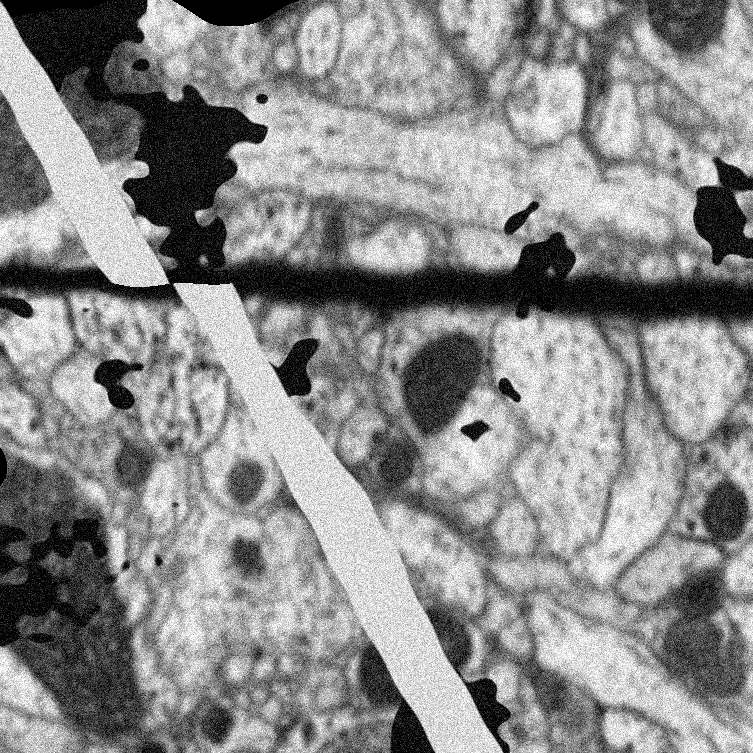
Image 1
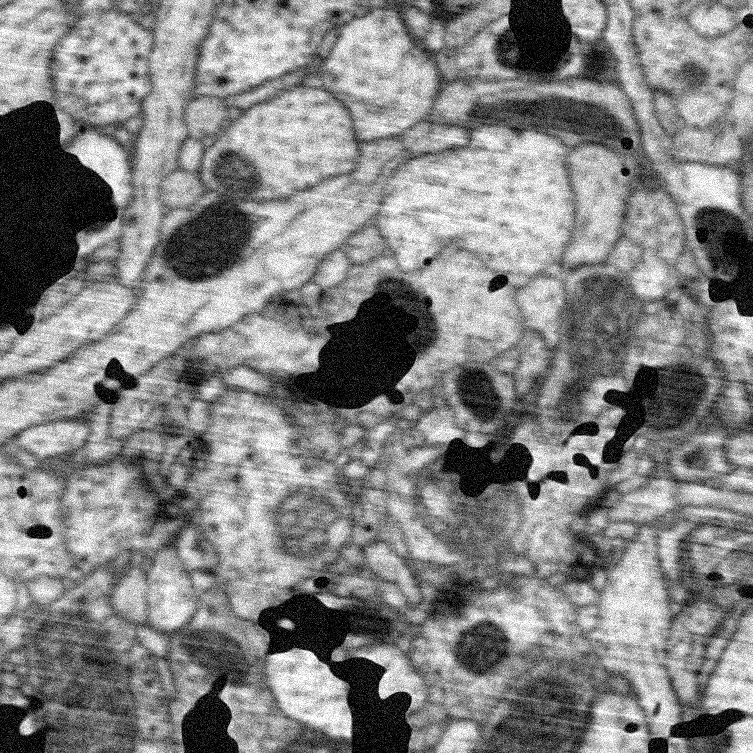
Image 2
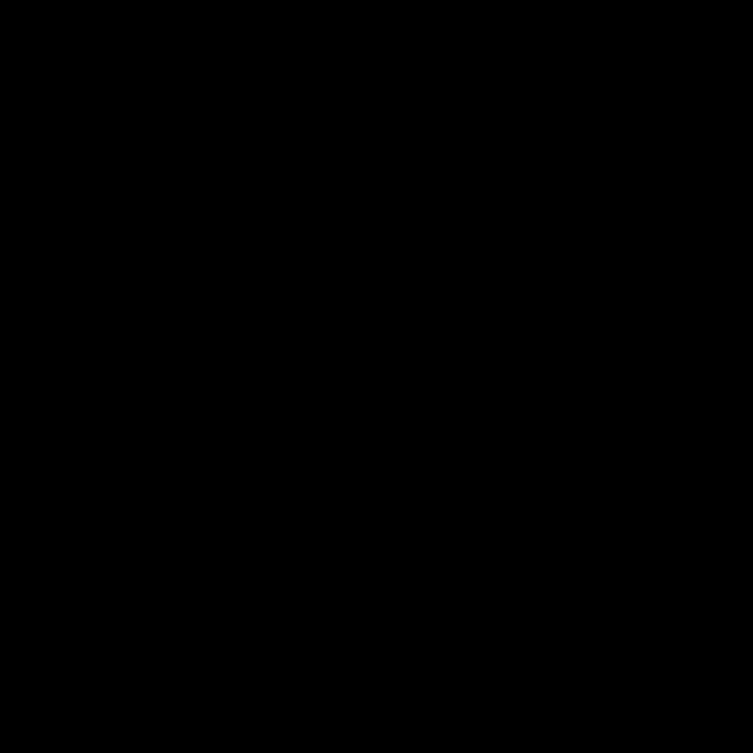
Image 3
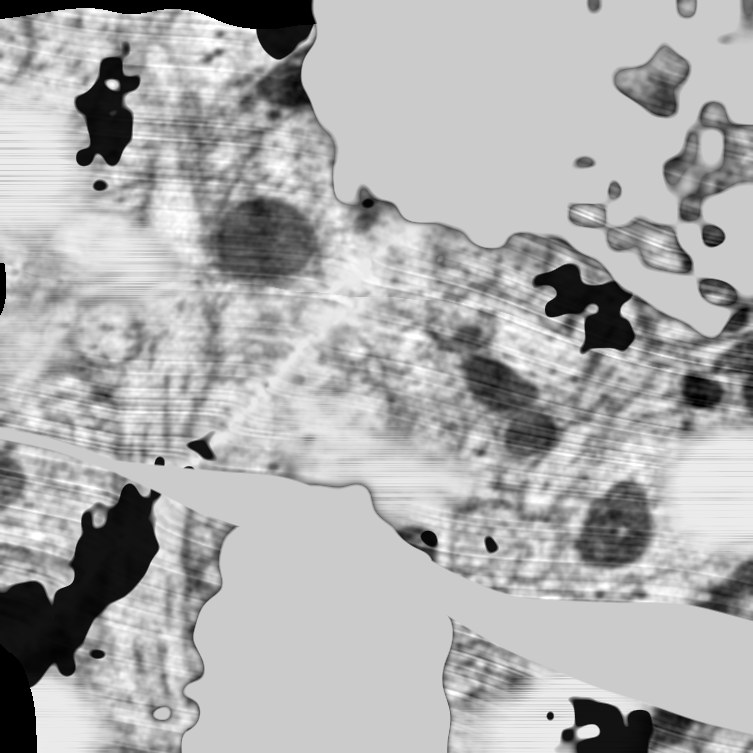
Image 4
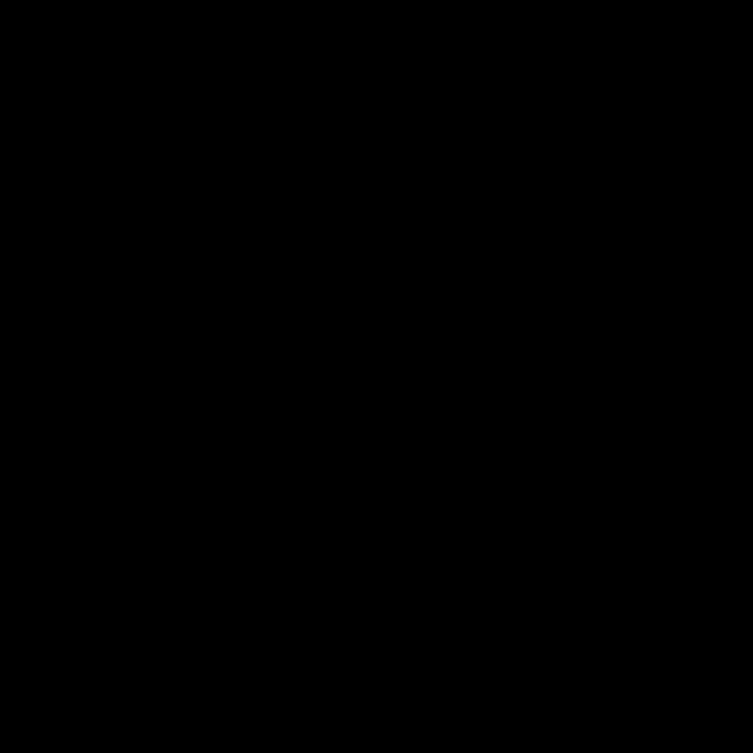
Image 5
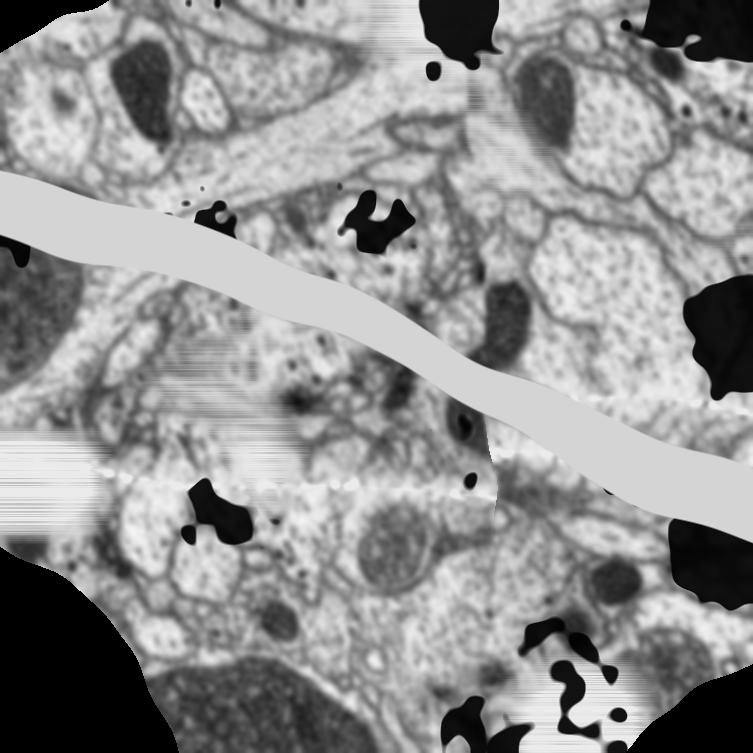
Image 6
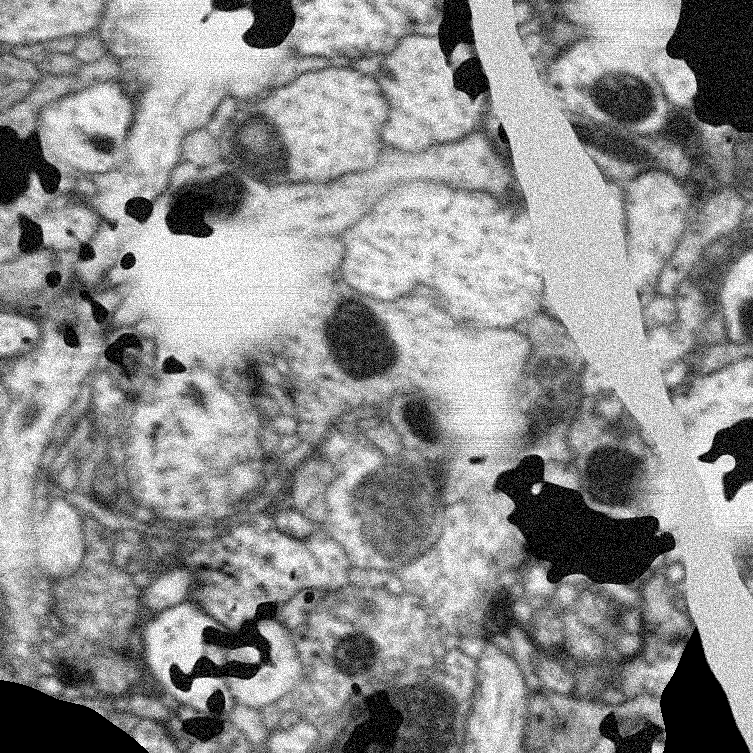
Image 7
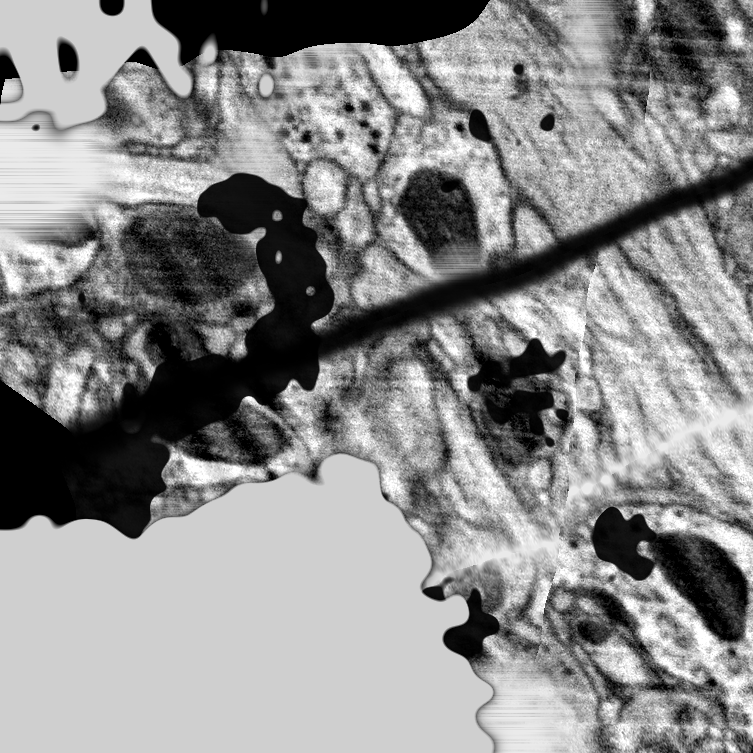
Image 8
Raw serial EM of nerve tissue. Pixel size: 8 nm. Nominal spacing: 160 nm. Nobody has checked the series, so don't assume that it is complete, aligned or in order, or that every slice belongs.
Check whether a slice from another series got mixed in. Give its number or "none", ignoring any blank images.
8

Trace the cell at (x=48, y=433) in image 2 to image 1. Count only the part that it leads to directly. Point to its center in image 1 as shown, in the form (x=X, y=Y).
(x=317, y=40)

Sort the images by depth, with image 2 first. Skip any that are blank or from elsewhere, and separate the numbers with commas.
2, 7, 6, 1, 4

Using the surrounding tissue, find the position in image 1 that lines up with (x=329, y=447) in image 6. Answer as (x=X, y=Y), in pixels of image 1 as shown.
(x=291, y=324)

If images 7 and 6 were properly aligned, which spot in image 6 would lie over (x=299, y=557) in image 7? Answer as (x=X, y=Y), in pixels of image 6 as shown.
(x=289, y=515)

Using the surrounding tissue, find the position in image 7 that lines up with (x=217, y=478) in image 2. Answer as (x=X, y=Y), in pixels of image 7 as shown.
(x=152, y=427)

